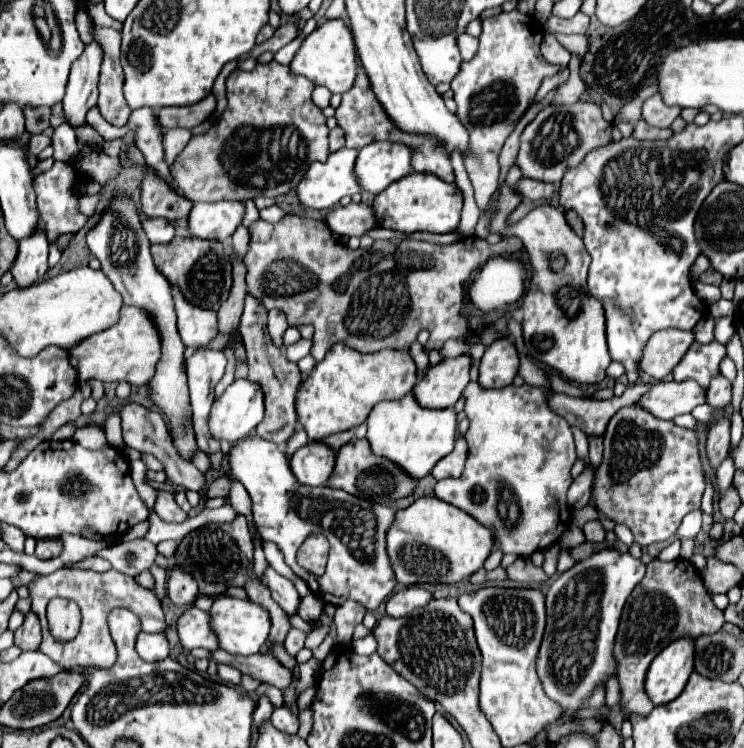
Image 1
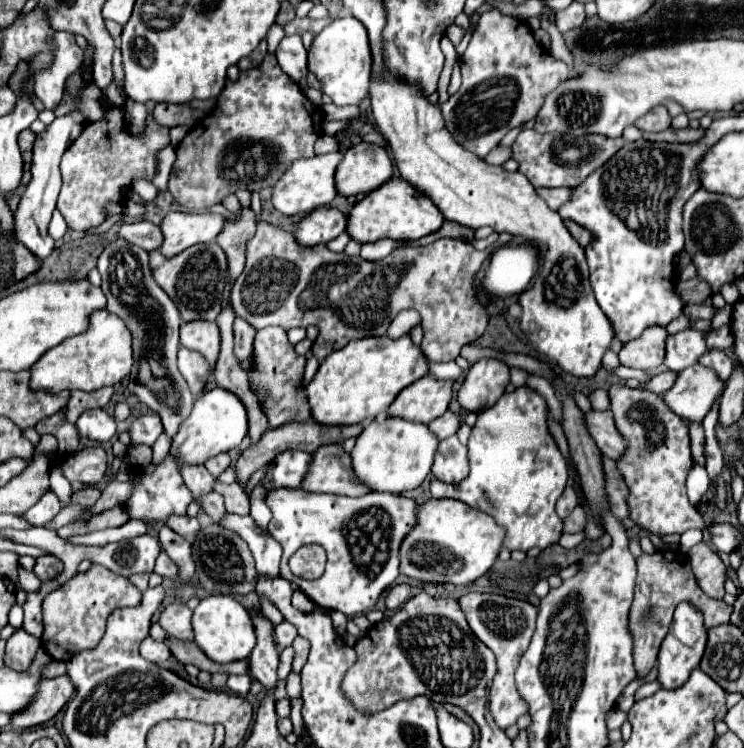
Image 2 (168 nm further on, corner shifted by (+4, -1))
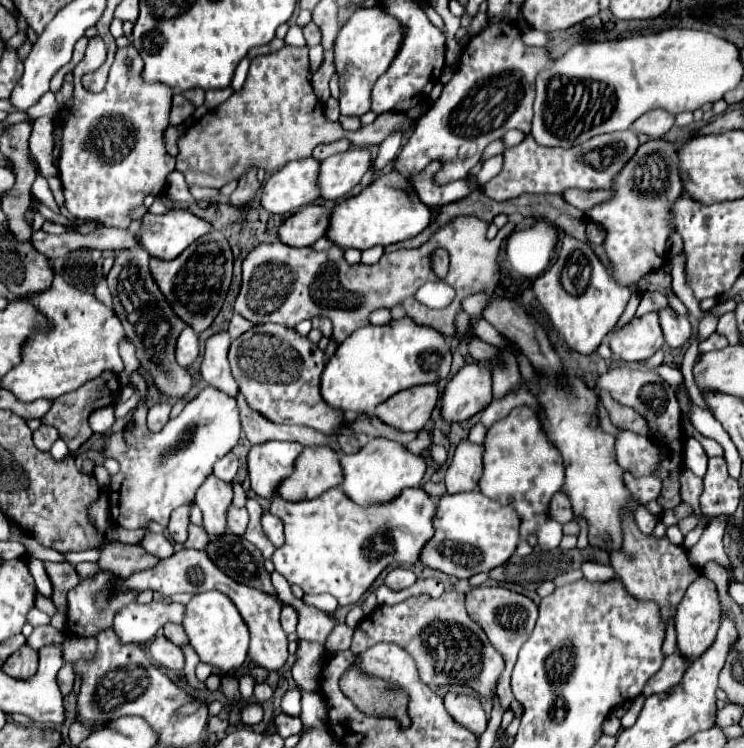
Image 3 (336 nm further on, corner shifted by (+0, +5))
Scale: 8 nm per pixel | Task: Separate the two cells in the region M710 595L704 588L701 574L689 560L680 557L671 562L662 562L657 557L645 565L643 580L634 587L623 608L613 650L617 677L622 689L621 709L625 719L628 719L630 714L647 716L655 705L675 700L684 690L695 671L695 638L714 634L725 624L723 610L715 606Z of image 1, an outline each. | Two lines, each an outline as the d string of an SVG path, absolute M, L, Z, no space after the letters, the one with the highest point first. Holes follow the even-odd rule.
M657 557L645 565L643 580L634 587L623 608L613 650L625 719L630 714L647 716L655 708L645 690L645 678L654 658L670 642L687 635L699 638L714 634L725 624L723 610L715 606L710 595L704 588L701 574L689 560L680 557L671 562L662 562Z
M689 635L670 642L650 664L645 690L654 705L675 700L695 671L695 638Z

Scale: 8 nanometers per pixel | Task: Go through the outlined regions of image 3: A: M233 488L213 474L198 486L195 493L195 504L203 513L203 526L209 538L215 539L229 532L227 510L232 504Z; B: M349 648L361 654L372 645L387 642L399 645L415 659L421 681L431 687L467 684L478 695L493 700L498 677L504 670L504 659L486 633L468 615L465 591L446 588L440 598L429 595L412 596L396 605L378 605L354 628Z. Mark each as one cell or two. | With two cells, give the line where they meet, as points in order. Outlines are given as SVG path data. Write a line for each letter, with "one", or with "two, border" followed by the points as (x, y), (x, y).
A: one
B: one

